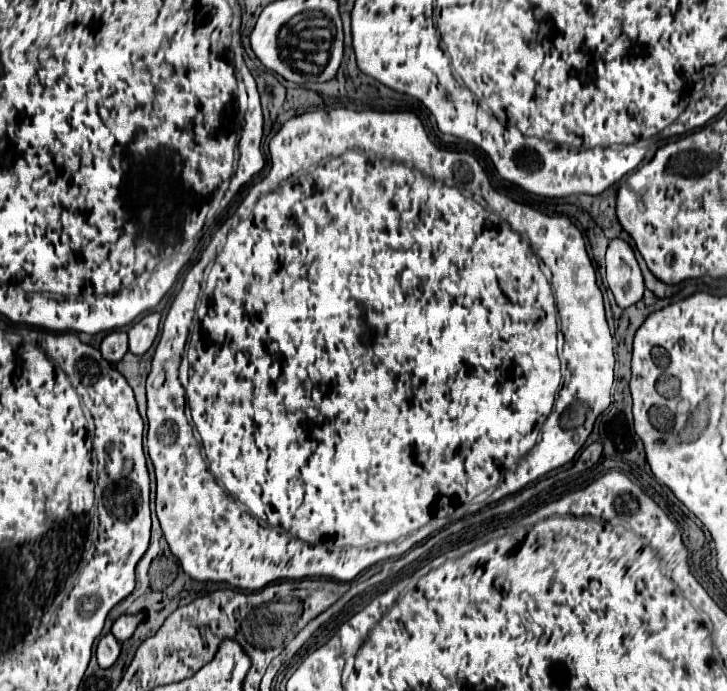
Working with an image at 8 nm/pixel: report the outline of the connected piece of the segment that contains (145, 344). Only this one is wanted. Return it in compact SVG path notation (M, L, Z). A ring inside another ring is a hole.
M148 314L140 322L136 322L128 336L130 336L130 352L136 356L142 356L148 352L148 348L154 344L160 328L160 314Z

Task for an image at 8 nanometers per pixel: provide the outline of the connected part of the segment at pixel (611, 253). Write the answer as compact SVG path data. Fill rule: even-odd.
M614 238L608 244L606 282L620 308L628 308L638 300L642 300L644 278L632 246L622 238Z

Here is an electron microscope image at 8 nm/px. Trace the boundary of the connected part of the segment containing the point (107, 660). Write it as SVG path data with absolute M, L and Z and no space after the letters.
M106 634L100 638L98 646L96 646L96 658L100 668L110 668L120 656L120 644L116 642L116 638L112 638L112 634Z

